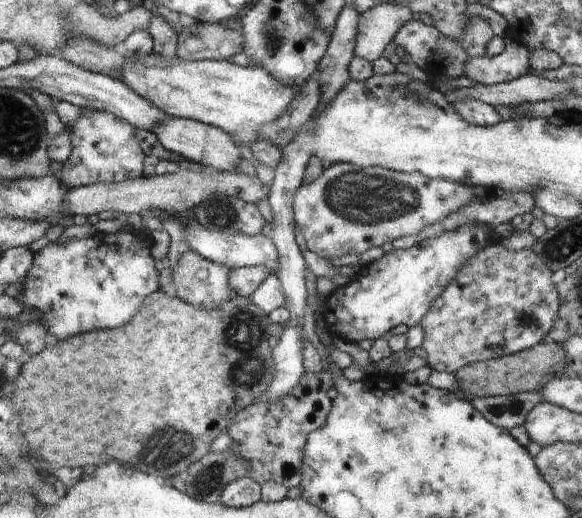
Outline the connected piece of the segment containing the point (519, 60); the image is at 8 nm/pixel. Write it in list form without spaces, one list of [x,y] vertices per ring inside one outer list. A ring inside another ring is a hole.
[[[509,37],[504,38],[505,49],[493,57],[470,57],[466,75],[483,85],[507,83],[531,74],[530,51]]]

